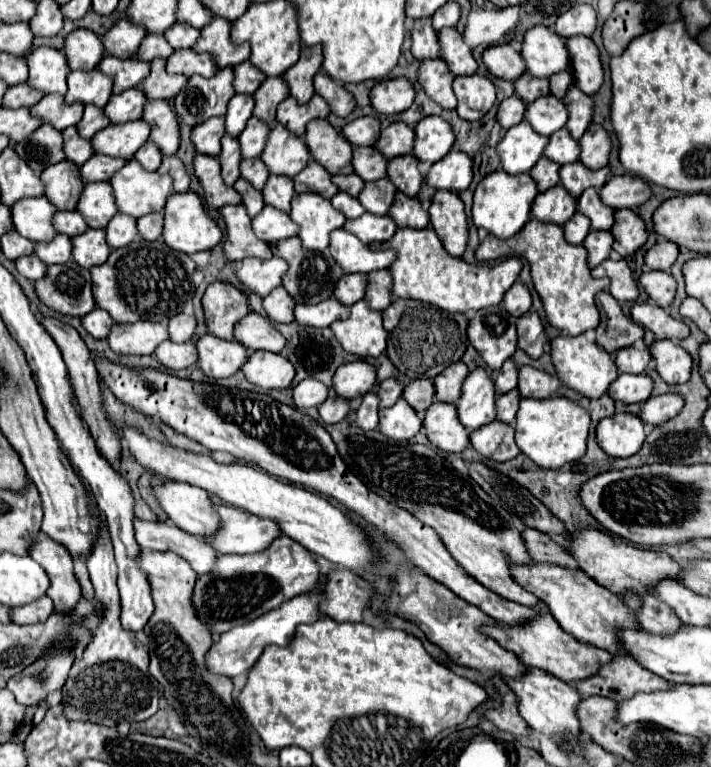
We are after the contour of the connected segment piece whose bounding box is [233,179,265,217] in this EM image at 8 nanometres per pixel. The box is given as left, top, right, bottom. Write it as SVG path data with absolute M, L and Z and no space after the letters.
M237 179L237 187L233 185L233 189L237 189L237 193L243 197L243 205L249 213L249 217L255 217L261 209L263 209L263 197L261 197L261 191L253 189L253 185L249 185L249 181L245 179Z

